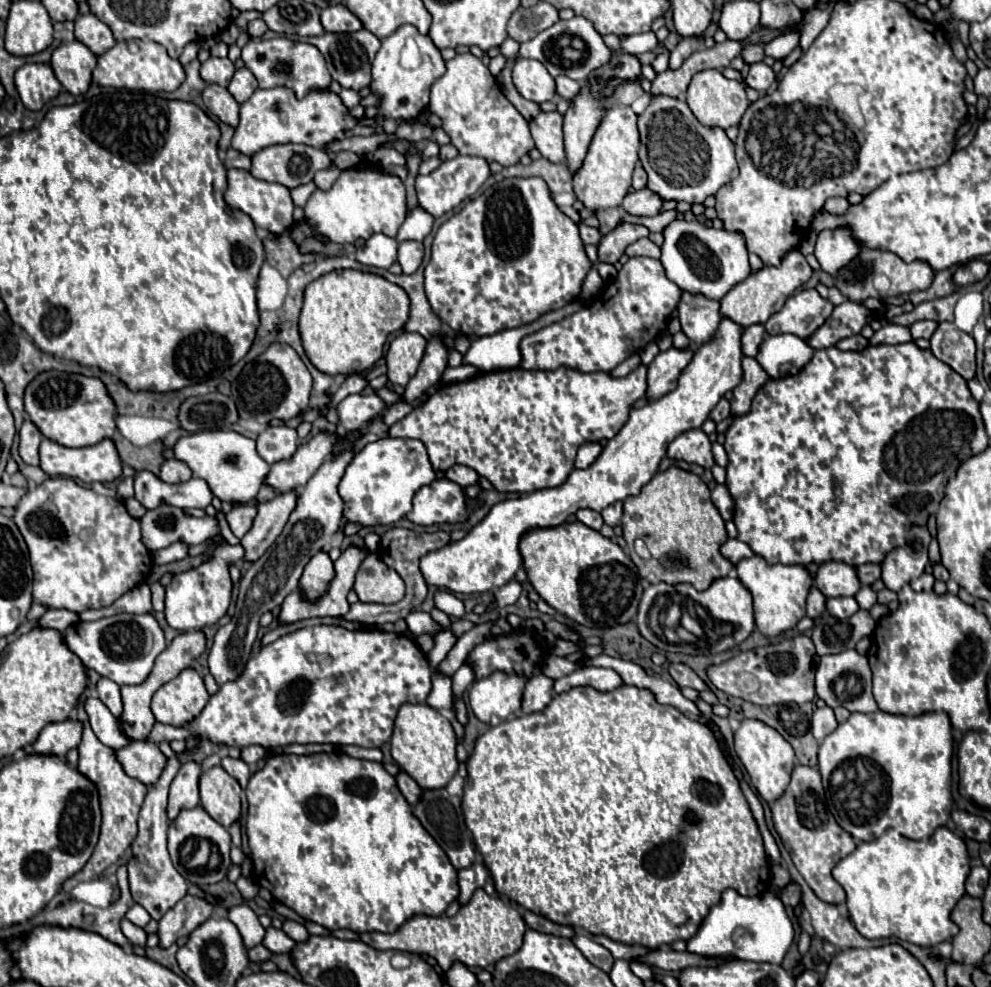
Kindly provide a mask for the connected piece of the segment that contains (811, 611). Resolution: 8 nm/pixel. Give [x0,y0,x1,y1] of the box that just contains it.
[807,587,825,619]

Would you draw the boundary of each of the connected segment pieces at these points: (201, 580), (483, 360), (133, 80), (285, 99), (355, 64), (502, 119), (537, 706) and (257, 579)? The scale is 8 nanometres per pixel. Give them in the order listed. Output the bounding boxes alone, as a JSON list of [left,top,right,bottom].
[[165,545,245,631],[463,301,583,371],[93,39,185,91],[233,87,359,155],[305,29,379,89],[429,53,533,165],[521,673,553,713],[209,431,385,685]]

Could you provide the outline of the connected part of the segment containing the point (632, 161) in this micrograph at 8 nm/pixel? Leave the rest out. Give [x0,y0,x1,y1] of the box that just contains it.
[573,107,639,211]

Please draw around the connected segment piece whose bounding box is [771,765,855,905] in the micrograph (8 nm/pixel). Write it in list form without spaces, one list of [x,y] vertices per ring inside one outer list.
[[[795,765],[791,773],[791,783],[785,793],[771,803],[771,813],[781,841],[791,849],[793,863],[807,885],[813,889],[813,893],[825,903],[845,903],[845,891],[831,877],[831,869],[837,865],[837,861],[841,861],[855,849],[855,841],[849,833],[845,833],[845,829],[841,829],[841,825],[837,825],[835,817],[829,813],[819,769]]]

